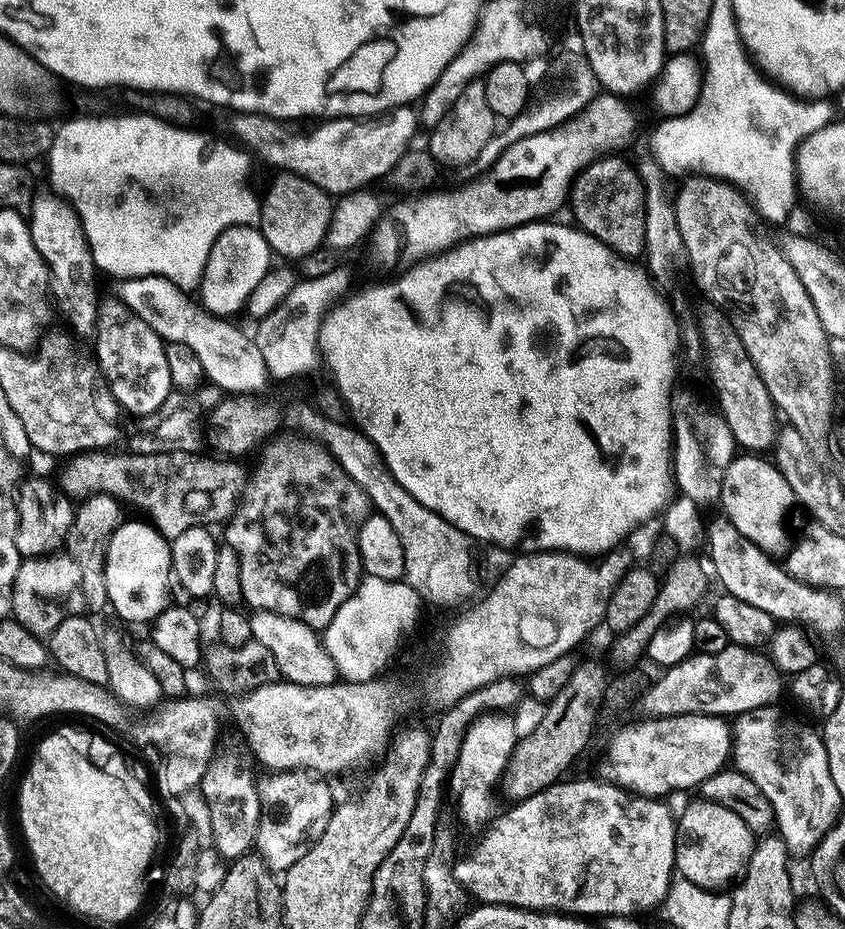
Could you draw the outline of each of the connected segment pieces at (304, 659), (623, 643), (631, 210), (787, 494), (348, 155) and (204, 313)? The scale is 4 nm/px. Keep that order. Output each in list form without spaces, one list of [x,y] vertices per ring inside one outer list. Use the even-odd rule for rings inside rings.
[[[256,610],[250,616],[251,639],[262,642],[270,654],[274,654],[274,662],[278,662],[281,677],[289,684],[335,684],[338,673],[330,654],[324,649],[323,639],[317,629],[283,616],[280,612]]]
[[[684,554],[678,558],[672,560],[672,565],[670,566],[670,570],[666,573],[663,573],[662,583],[656,589],[656,597],[654,598],[654,606],[650,606],[650,610],[644,615],[641,620],[638,622],[634,622],[634,626],[630,626],[630,630],[626,630],[625,632],[619,633],[615,637],[616,640],[612,645],[608,648],[608,660],[607,663],[611,665],[613,664],[616,667],[616,670],[632,670],[637,667],[636,664],[641,659],[642,661],[645,659],[648,643],[650,642],[650,638],[654,638],[654,630],[658,630],[661,625],[663,625],[666,621],[670,620],[675,614],[688,614],[692,607],[695,606],[696,603],[699,602],[700,599],[703,598],[704,595],[708,592],[708,576],[709,573],[706,571],[704,573],[704,568],[699,564],[695,559],[697,558],[692,554]]]
[[[620,154],[606,156],[577,174],[570,193],[571,219],[621,255],[640,258],[645,255],[646,242],[645,192],[639,171],[635,167],[631,168],[624,158]]]
[[[744,452],[735,455],[721,482],[719,505],[728,519],[743,537],[773,558],[787,555],[792,545],[786,528],[786,518],[796,501],[792,488],[773,461],[757,453]]]
[[[412,106],[394,108],[391,112],[381,112],[378,116],[367,118],[328,118],[317,123],[320,125],[308,137],[287,132],[284,129],[287,127],[271,116],[236,112],[233,117],[232,132],[253,157],[261,156],[276,170],[305,176],[314,182],[314,186],[336,198],[346,192],[367,189],[375,180],[383,181],[398,158],[409,151],[411,144],[408,143],[418,131],[417,109]]]
[[[165,276],[129,277],[121,284],[123,285],[118,292],[120,299],[128,308],[134,310],[156,334],[161,336],[168,344],[184,344],[190,350],[194,350],[198,362],[202,362],[204,380],[207,383],[219,385],[228,394],[256,394],[261,391],[260,387],[264,383],[269,382],[270,375],[255,339],[249,333],[247,336],[240,327],[234,324],[235,321],[227,317],[216,316],[207,311],[204,305],[191,293],[177,286],[176,283],[170,282]]]

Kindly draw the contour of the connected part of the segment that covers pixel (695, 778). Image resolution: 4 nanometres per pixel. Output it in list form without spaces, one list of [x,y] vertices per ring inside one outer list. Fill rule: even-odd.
[[[701,712],[644,718],[641,724],[628,724],[613,734],[612,741],[608,744],[608,753],[604,756],[603,775],[611,783],[619,784],[621,788],[626,788],[637,796],[664,798],[667,797],[667,792],[680,792],[683,788],[699,789],[701,782],[729,763],[731,754],[732,731],[727,719],[703,716]]]

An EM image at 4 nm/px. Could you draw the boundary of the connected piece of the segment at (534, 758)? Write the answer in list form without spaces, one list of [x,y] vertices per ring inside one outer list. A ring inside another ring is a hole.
[[[588,660],[577,663],[574,674],[554,699],[547,701],[542,722],[530,734],[517,739],[502,775],[502,788],[509,801],[519,802],[546,790],[565,775],[564,772],[584,752],[592,740],[592,727],[604,703],[605,665]],[[564,772],[564,773],[563,773]]]

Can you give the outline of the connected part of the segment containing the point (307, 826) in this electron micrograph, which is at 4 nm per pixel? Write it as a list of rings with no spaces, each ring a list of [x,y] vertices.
[[[272,770],[266,775],[269,776],[256,780],[260,821],[254,848],[273,873],[283,874],[302,858],[305,849],[301,846],[315,842],[326,830],[326,822],[334,811],[334,799],[324,781],[327,779],[307,770]]]

